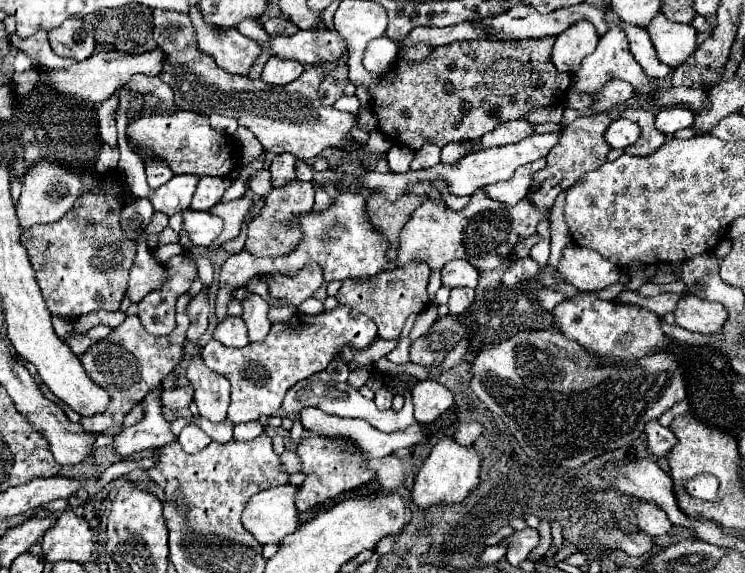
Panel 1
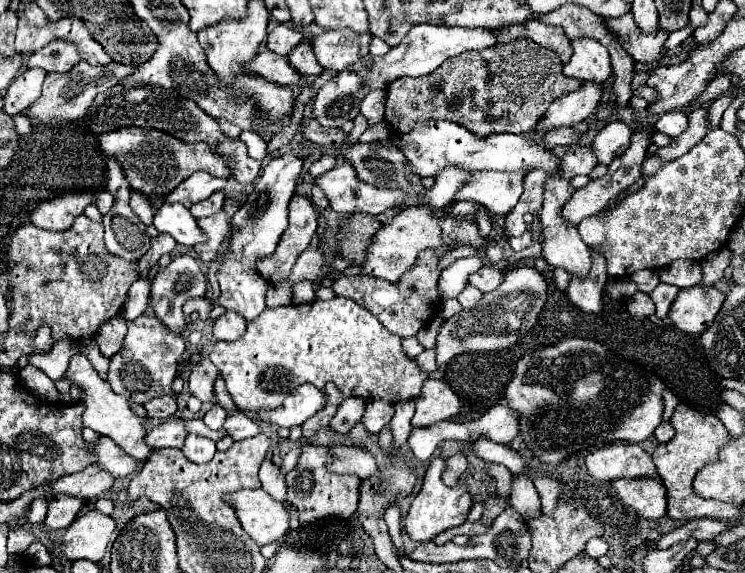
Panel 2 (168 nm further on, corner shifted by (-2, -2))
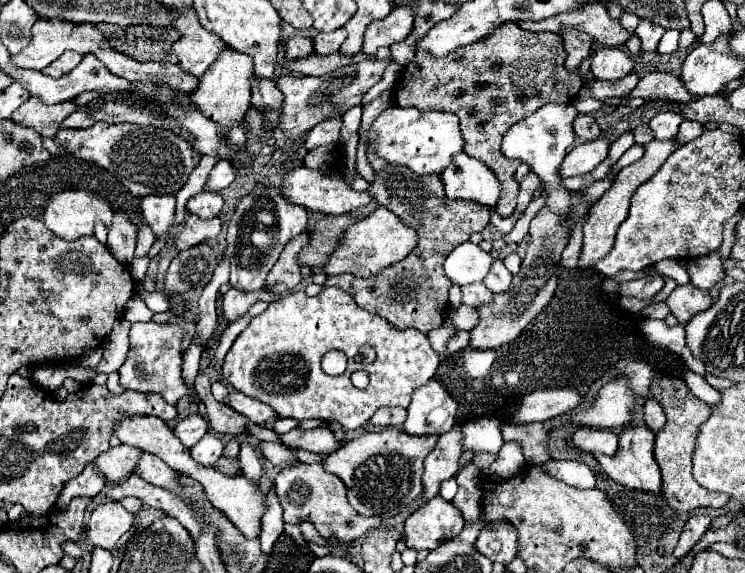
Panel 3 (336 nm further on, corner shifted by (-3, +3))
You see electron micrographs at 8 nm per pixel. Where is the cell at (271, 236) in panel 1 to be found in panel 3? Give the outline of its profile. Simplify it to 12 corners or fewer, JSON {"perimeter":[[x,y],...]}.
{"perimeter":[[308,232],[292,238],[266,278],[266,288],[284,294],[300,282],[298,254]]}

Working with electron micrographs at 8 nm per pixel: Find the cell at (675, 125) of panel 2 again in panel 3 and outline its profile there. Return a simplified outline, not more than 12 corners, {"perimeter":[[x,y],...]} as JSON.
{"perimeter":[[662,110],[650,120],[658,140],[678,134],[682,112]]}

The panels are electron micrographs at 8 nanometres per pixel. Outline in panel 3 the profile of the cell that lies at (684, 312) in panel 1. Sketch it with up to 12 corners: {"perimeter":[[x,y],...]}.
{"perimeter":[[692,282],[676,286],[666,300],[680,324],[708,310],[714,298]]}

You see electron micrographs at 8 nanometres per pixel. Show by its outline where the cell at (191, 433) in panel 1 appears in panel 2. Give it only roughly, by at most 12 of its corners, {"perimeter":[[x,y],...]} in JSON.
{"perimeter":[[187,435],[183,453],[193,463],[209,463],[215,443]]}

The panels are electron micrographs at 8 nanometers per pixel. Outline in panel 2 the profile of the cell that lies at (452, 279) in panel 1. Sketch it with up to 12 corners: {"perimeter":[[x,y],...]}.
{"perimeter":[[485,265],[469,277],[479,291],[489,293],[501,285],[503,271]]}

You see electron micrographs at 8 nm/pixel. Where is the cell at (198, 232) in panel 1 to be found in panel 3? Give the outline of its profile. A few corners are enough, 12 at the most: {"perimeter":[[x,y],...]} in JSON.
{"perimeter":[[144,196],[140,208],[156,236],[174,226],[176,198]]}

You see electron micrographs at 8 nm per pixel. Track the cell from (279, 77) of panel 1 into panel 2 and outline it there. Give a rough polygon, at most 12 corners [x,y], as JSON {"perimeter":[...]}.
{"perimeter":[[303,39],[289,55],[289,61],[303,75],[321,75],[309,39]]}

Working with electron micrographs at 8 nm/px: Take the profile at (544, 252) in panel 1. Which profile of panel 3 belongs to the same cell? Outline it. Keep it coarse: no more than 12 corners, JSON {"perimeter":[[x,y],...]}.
{"perimeter":[[602,132],[578,144],[562,162],[562,176],[592,172],[614,138]]}

